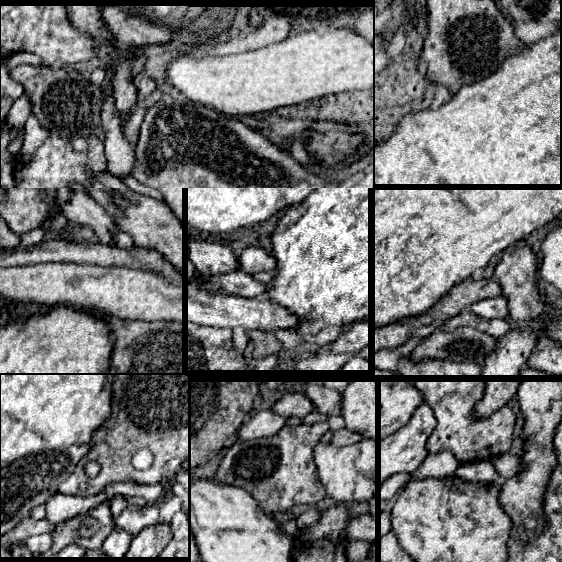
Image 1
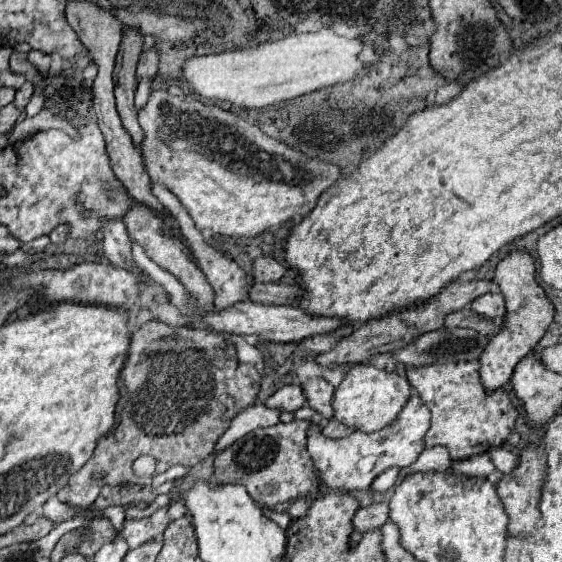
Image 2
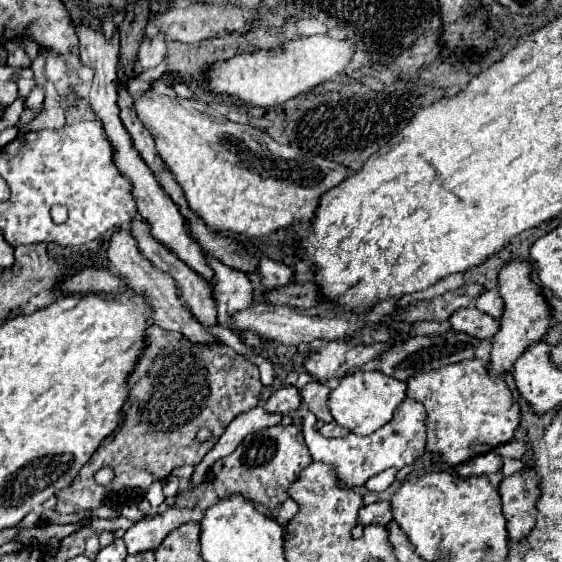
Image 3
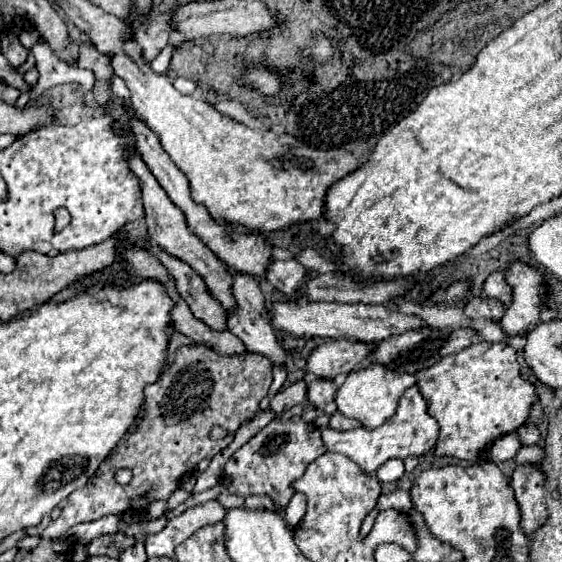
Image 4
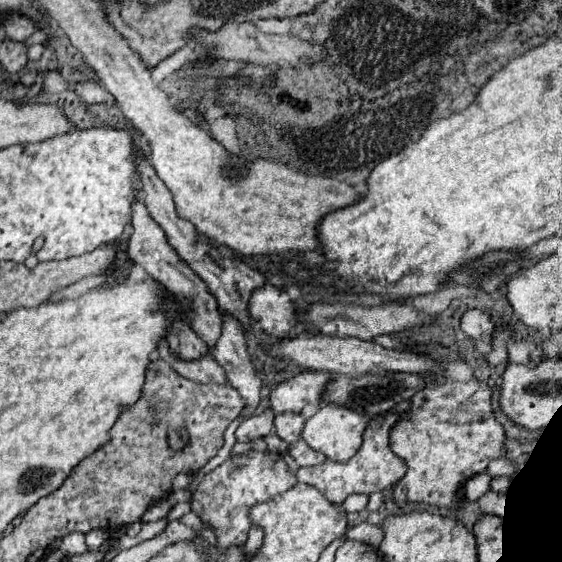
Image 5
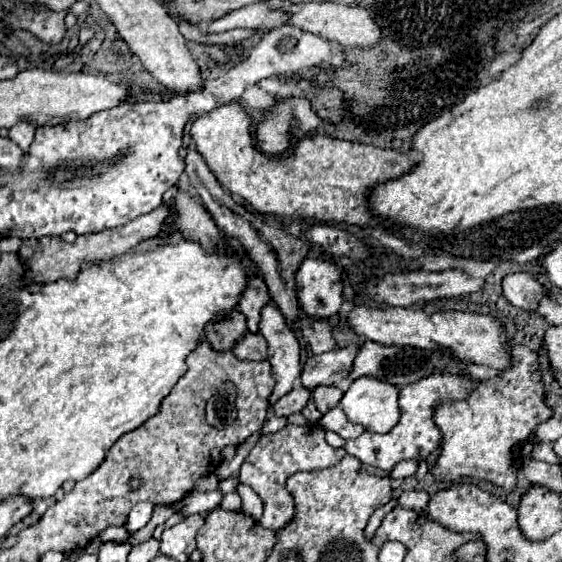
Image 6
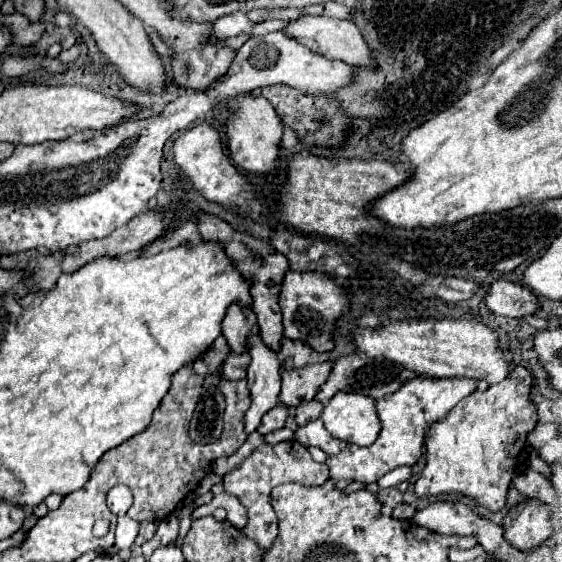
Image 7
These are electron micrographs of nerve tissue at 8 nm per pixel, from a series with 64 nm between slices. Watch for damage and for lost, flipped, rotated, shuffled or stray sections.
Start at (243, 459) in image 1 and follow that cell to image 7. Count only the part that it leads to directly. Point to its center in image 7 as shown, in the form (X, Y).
(252, 482)

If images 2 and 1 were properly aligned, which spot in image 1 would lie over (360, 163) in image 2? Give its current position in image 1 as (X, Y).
(358, 169)

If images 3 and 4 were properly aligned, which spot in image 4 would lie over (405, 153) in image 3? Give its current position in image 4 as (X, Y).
(405, 142)

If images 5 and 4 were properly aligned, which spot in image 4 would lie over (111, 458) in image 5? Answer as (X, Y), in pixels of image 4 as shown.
(145, 443)

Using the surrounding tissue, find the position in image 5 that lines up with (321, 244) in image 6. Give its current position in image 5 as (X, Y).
(284, 275)

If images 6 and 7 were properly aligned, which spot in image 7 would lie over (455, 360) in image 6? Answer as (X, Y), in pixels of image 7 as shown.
(436, 369)

